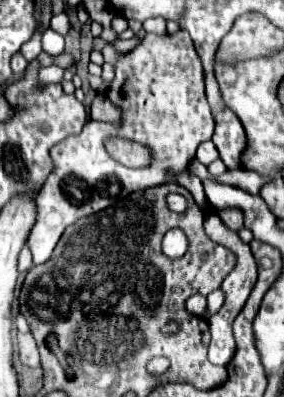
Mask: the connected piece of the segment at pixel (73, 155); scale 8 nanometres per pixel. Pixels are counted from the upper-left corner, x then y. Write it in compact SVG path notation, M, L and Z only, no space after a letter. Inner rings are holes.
M179 30L173 36L147 34L143 44L125 56L119 56L111 46L105 46L103 56L105 62L115 66L115 80L107 96L121 108L123 124L111 126L107 122L87 122L77 136L65 138L51 148L55 168L37 196L37 222L27 240L27 246L33 252L33 264L47 262L67 226L111 206L119 192L127 196L135 190L163 184L169 172L183 172L195 156L197 146L213 136L213 116L205 100L203 66L185 30ZM109 136L143 142L153 152L151 166L127 168L113 160L105 150L105 140Z

